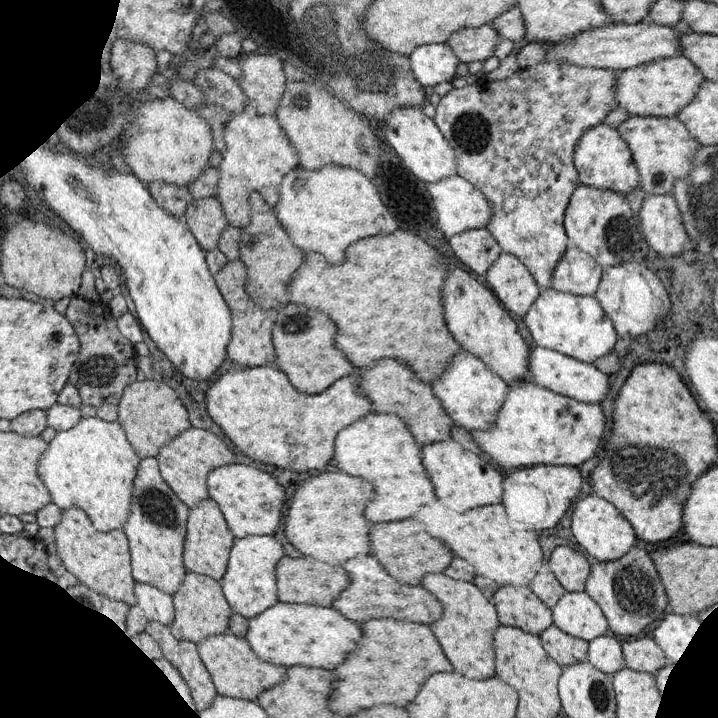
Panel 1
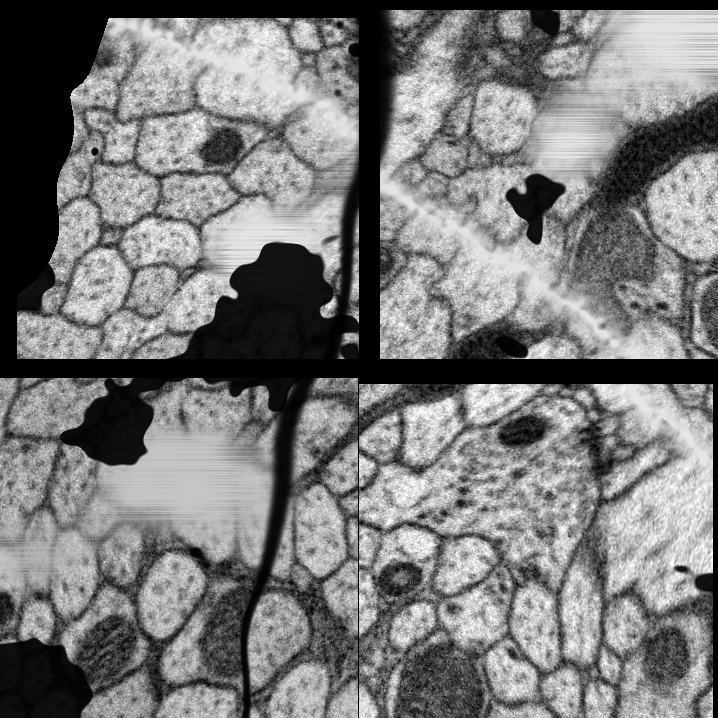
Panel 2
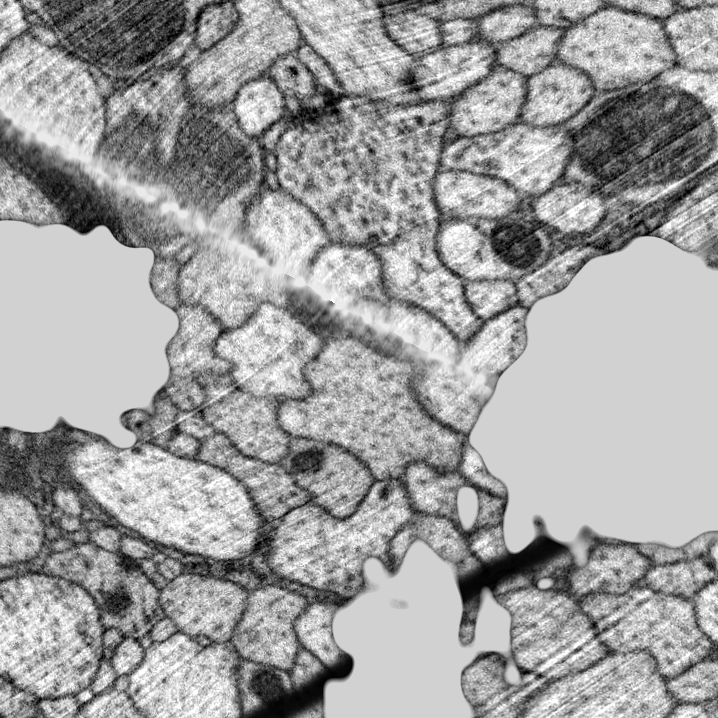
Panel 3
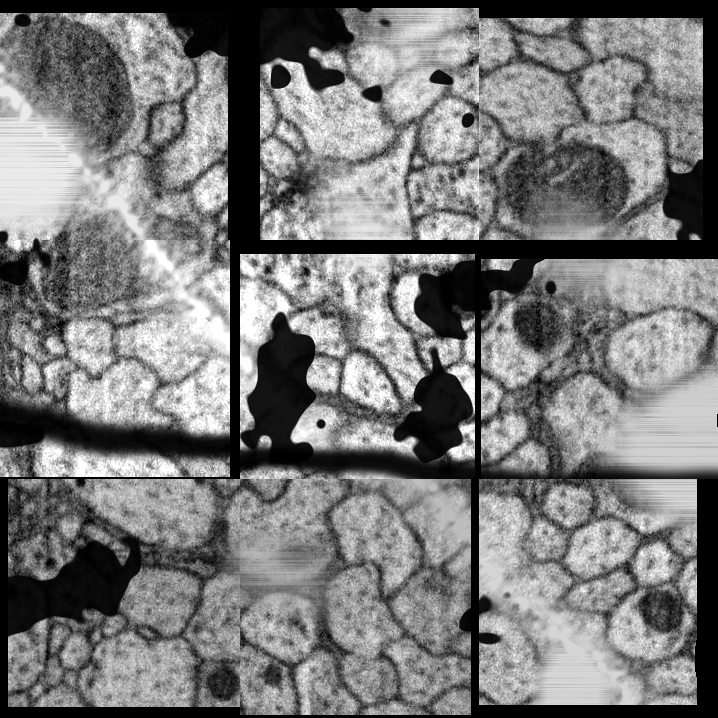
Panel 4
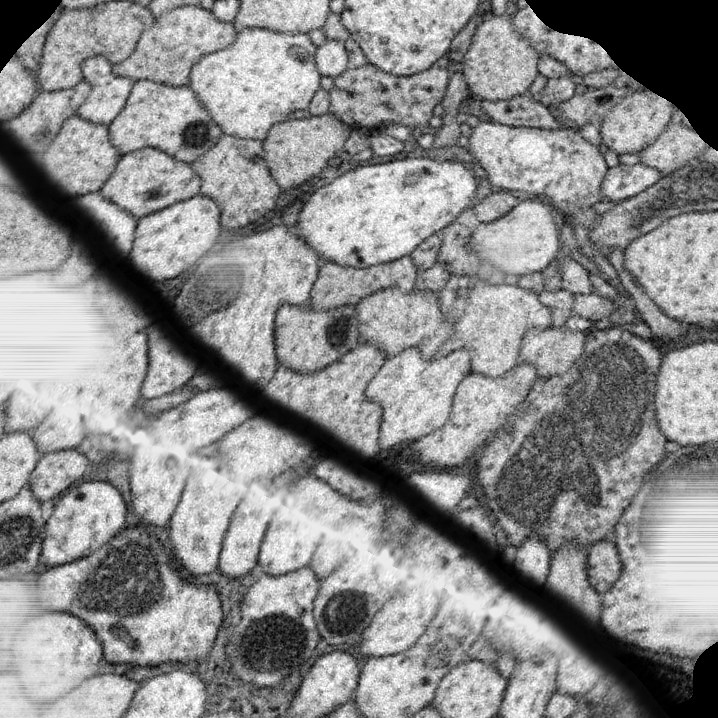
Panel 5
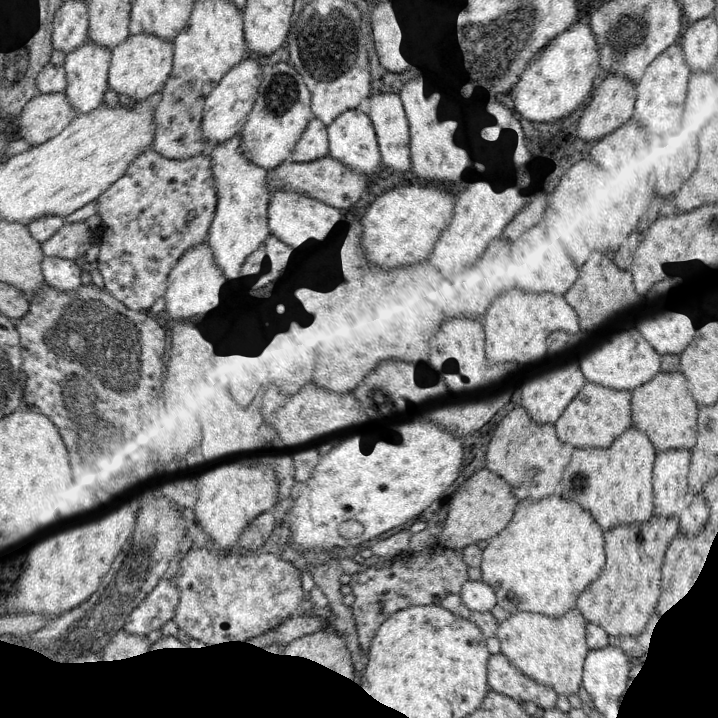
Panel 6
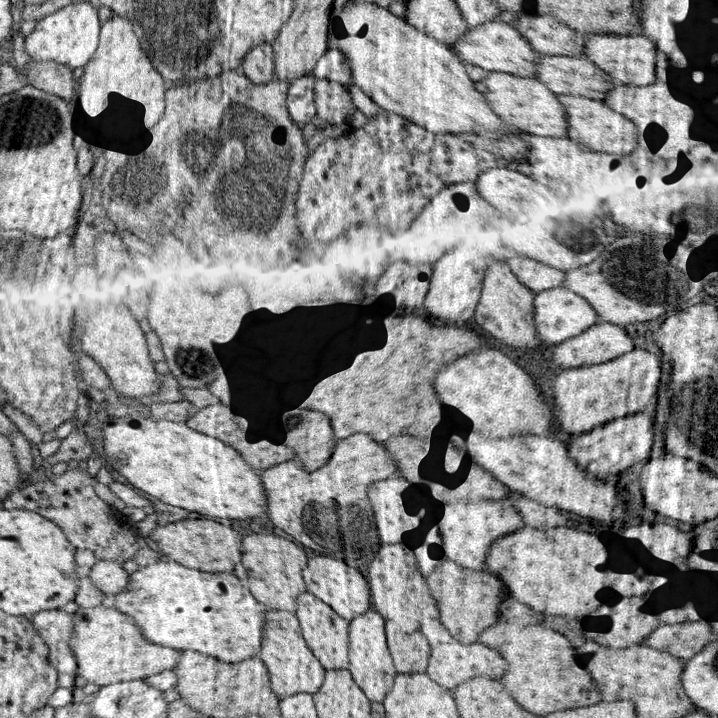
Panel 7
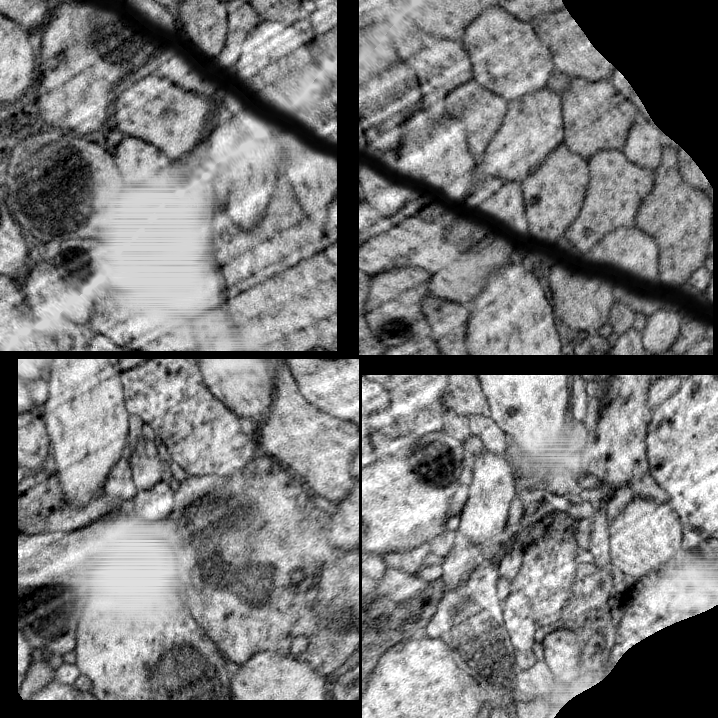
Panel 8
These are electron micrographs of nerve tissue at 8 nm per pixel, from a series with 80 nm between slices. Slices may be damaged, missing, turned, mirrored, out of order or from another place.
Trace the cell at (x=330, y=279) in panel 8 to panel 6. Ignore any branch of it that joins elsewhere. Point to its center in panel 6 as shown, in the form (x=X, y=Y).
(x=345, y=313)

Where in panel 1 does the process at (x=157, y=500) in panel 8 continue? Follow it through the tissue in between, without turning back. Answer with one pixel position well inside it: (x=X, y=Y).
(x=430, y=65)

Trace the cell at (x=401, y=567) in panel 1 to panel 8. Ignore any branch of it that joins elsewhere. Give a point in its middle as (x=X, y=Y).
(x=380, y=95)

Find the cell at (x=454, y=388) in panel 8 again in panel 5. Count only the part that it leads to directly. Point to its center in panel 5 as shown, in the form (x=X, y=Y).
(x=334, y=285)

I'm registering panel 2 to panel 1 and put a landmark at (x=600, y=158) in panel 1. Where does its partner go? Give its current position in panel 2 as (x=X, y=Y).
(x=472, y=552)

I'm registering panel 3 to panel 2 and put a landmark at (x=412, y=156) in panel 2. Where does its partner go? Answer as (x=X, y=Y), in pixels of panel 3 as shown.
(x=163, y=450)

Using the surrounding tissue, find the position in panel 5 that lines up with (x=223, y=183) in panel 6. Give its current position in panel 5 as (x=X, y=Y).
(x=408, y=543)

